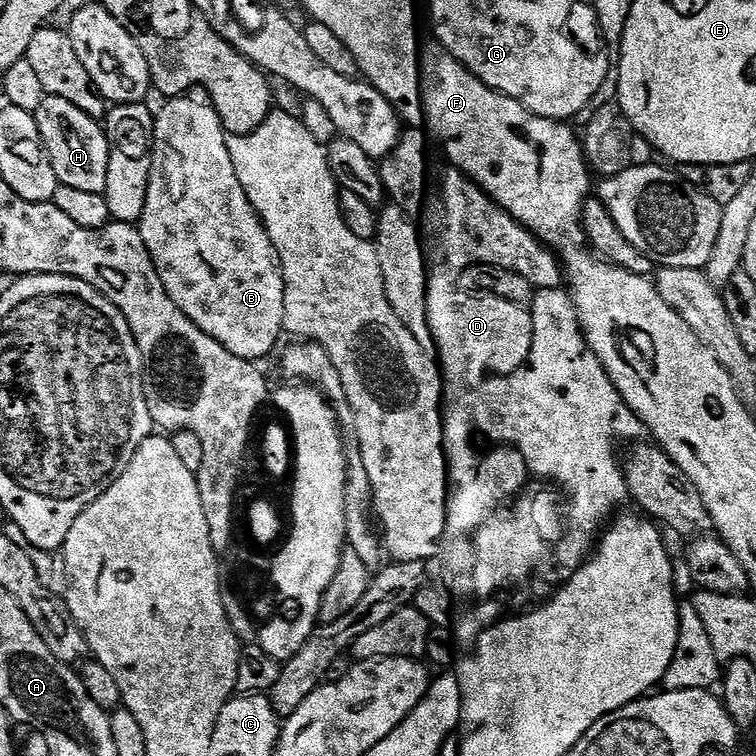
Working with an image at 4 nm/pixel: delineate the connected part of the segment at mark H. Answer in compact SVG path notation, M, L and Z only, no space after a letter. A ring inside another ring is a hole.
M45 95L34 111L40 143L44 146L57 184L74 186L74 190L100 192L104 187L104 165L108 153L104 143L104 130L97 117L87 116L78 106L66 102L66 98Z

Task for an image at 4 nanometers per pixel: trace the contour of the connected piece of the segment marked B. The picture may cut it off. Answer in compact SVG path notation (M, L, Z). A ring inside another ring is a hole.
M181 94L169 99L157 116L155 113L150 128L148 188L138 221L140 243L164 295L192 325L217 340L230 354L260 362L263 356L273 355L282 336L282 288L277 258L260 219L232 172L219 116L203 99L188 98Z

